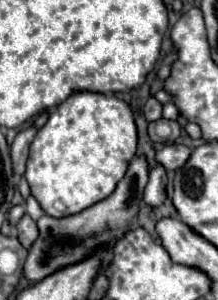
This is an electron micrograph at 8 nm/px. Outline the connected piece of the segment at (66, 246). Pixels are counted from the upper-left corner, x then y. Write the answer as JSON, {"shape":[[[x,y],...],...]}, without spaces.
{"shape":[[[135,157],[129,167],[125,177],[119,181],[117,189],[103,201],[87,207],[81,213],[69,215],[69,217],[49,217],[43,215],[37,221],[39,227],[39,237],[37,241],[31,245],[27,261],[25,261],[25,277],[31,283],[37,283],[41,279],[45,279],[47,275],[53,275],[55,271],[81,263],[83,259],[91,257],[97,249],[109,249],[113,247],[119,239],[123,239],[129,231],[131,221],[139,215],[139,203],[143,199],[143,189],[147,185],[147,163],[145,157]]]}

